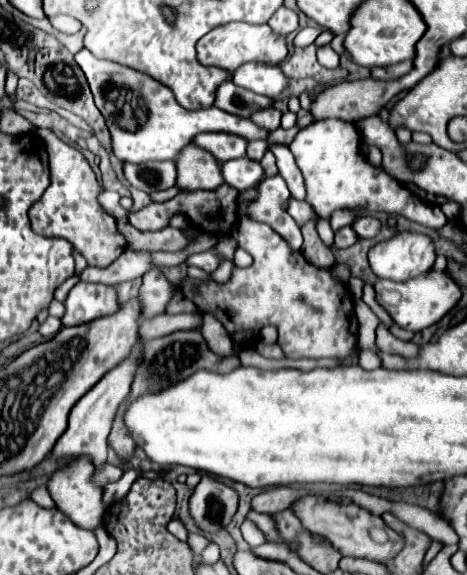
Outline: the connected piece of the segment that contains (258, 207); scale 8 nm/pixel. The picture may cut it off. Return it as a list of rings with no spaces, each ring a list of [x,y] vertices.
[[[282,176],[264,178],[258,186],[258,196],[250,200],[238,198],[238,218],[252,218],[256,222],[264,222],[272,226],[288,244],[292,250],[302,248],[302,232],[300,226],[292,216],[288,216],[284,204],[290,198],[290,190],[284,184]]]

